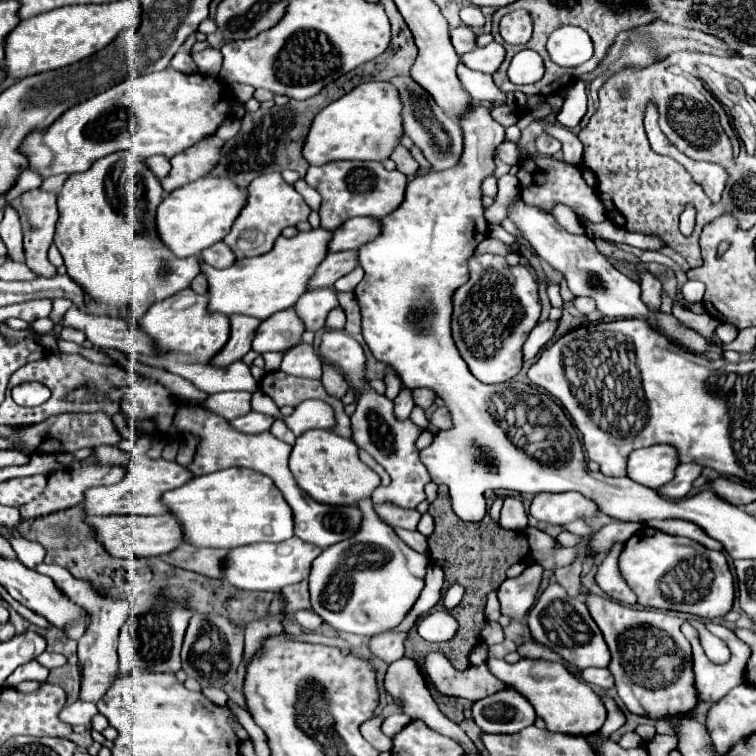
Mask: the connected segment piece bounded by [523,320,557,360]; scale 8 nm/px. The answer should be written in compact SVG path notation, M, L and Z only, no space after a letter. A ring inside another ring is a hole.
M549 320L537 324L531 330L527 342L523 344L523 360L533 360L541 352L541 348L551 340L555 328L557 328L557 322L549 322Z

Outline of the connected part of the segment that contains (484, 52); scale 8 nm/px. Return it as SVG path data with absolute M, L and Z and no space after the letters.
M491 42L489 46L485 48L475 48L467 54L461 56L461 62L471 68L471 70L479 70L479 72L485 72L485 74L493 74L501 62L505 58L505 50L501 44L497 42Z

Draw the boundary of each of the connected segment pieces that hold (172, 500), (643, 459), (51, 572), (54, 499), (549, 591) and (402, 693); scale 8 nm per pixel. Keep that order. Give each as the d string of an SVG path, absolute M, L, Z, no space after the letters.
M229 468L217 470L213 474L193 476L187 484L177 490L163 494L163 504L169 508L169 514L177 516L183 532L183 542L193 544L195 548L237 548L253 542L283 542L293 536L293 512L279 488L269 480L269 476L259 474L249 468Z
M667 444L639 448L629 454L627 476L637 484L657 490L659 486L667 484L673 478L675 466L677 466L675 448Z
M39 564L34 568L45 576L49 576L57 588L61 588L61 592L65 592L65 596L69 596L69 600L73 600L73 604L81 604L81 608L89 608L89 616L91 616L91 624L87 634L79 640L79 648L77 648L77 656L79 656L79 664L81 664L81 690L79 690L79 700L81 702L99 702L103 698L103 694L109 690L109 686L113 684L113 680L119 676L119 662L117 662L117 636L119 636L119 628L125 624L127 620L127 608L129 608L129 600L113 600L113 598L101 598L93 592L93 588L89 584L85 584L83 580L75 580L65 568L57 566L57 564Z
M83 466L83 468L67 468L67 470L53 472L49 476L49 484L45 492L19 508L21 516L35 518L75 506L83 500L83 492L87 488L117 484L123 476L125 476L125 468L121 466Z
M551 582L543 590L543 594L535 602L535 606L531 608L529 630L531 630L533 640L537 640L537 642L545 644L547 648L555 650L569 664L573 664L577 668L589 668L589 666L607 668L609 666L611 656L609 656L607 644L603 640L599 626L591 618L585 602L581 602L579 598L571 598L559 582Z
M401 658L401 660L395 660L395 662L387 668L387 674L385 674L385 690L387 690L395 700L401 702L403 712L405 712L411 720L413 720L413 718L415 718L415 720L421 720L421 722L425 722L429 728L433 728L435 732L441 732L443 736L449 736L449 738L457 740L457 744L461 744L461 748L465 750L465 754L479 754L479 750L477 750L475 744L469 740L469 736L467 736L455 722L451 722L447 716L441 714L441 710L437 708L435 700L431 698L431 692L429 692L427 684L425 684L425 678L421 676L421 672L419 672L419 668L417 668L417 664L415 664L413 660Z

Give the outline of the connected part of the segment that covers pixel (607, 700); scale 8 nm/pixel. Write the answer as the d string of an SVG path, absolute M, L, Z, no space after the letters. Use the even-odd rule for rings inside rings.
M601 694L599 698L601 698L603 706L607 708L607 720L605 720L603 728L599 730L599 736L593 740L593 748L595 750L599 748L599 744L601 744L603 738L607 738L609 734L613 734L615 730L619 730L625 724L625 714L619 710L619 706L615 704L615 700L611 696L607 696L607 694Z

